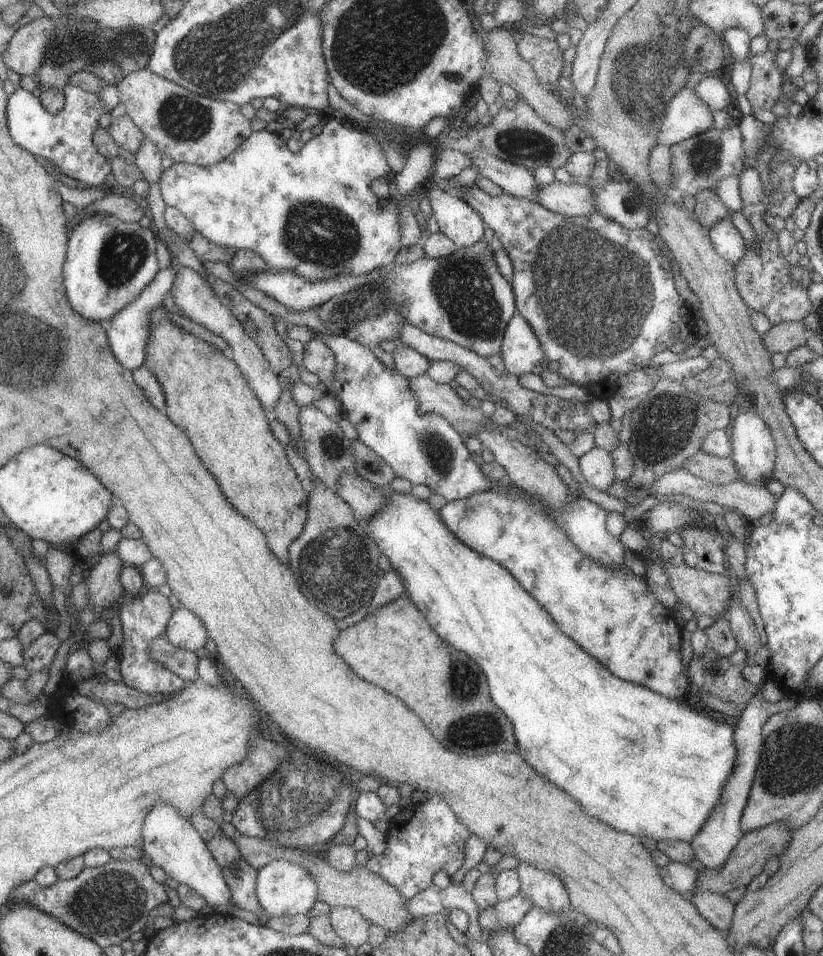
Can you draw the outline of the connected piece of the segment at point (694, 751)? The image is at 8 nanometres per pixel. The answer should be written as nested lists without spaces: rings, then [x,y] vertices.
[[[391,487],[384,490],[384,500],[386,500],[384,510],[376,512],[376,516],[370,518],[368,524],[365,524],[367,536],[372,536],[372,540],[378,544],[381,554],[384,554],[390,564],[396,568],[398,576],[402,578],[402,582],[406,586],[406,596],[410,596],[410,600],[414,600],[418,610],[424,612],[424,616],[426,616],[428,624],[432,624],[434,632],[438,632],[438,636],[442,636],[442,640],[446,640],[450,646],[466,652],[474,662],[478,662],[480,670],[488,678],[488,686],[490,686],[490,694],[492,694],[494,704],[498,704],[498,708],[502,708],[504,714],[512,720],[520,756],[540,776],[546,776],[546,780],[550,780],[552,784],[562,788],[566,794],[574,796],[574,800],[578,800],[578,804],[590,816],[598,818],[615,830],[638,838],[646,836],[656,841],[674,839],[692,842],[694,836],[698,836],[698,832],[702,832],[706,820],[712,816],[710,812],[714,812],[714,806],[718,806],[718,800],[722,796],[720,782],[724,784],[722,788],[726,788],[726,780],[730,780],[730,776],[734,776],[734,764],[738,762],[738,748],[736,748],[736,740],[734,740],[735,726],[715,720],[703,711],[696,712],[686,702],[666,698],[666,696],[661,696],[658,692],[653,692],[640,684],[617,678],[608,672],[602,664],[598,664],[598,660],[594,660],[574,640],[566,636],[558,624],[554,623],[550,614],[540,607],[540,604],[522,588],[522,584],[518,583],[518,580],[511,576],[506,568],[503,568],[493,559],[471,550],[466,544],[462,544],[453,532],[446,528],[446,524],[438,516],[438,511],[434,510],[426,500],[418,500],[412,494],[396,492]]]

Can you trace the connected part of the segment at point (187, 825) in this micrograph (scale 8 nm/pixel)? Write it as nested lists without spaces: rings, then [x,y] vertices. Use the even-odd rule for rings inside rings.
[[[162,800],[154,802],[154,806],[144,818],[142,842],[143,850],[154,865],[164,870],[168,877],[176,882],[190,886],[206,900],[207,912],[234,915],[232,894],[226,885],[221,867],[210,853],[206,842],[202,840],[200,832],[194,829],[194,824],[188,818],[180,816],[180,810],[176,810],[174,804],[166,804]]]

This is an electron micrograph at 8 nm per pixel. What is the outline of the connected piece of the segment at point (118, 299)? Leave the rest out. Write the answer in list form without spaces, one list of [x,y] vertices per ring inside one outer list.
[[[90,214],[79,221],[67,243],[64,286],[72,310],[82,320],[104,324],[134,302],[160,272],[156,255],[159,235],[154,228],[144,229],[108,214]]]

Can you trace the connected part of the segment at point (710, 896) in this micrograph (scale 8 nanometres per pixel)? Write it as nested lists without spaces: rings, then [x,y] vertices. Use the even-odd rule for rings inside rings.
[[[705,891],[695,893],[690,900],[700,916],[706,918],[714,928],[721,932],[728,932],[732,928],[735,905],[726,895]]]

